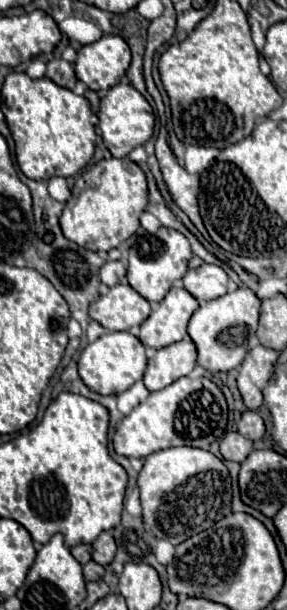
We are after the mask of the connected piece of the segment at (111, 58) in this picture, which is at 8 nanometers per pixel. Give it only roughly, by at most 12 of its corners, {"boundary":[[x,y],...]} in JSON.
{"boundary":[[109,34],[79,50],[75,74],[109,90],[127,72],[131,50]]}

